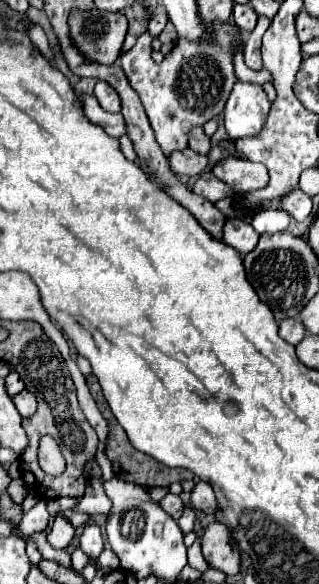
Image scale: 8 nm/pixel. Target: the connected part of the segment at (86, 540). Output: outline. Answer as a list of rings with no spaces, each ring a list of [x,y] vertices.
[[[86,524],[84,526],[84,532],[80,536],[80,548],[84,550],[84,554],[88,554],[92,558],[98,558],[102,554],[104,540],[102,540],[100,528],[96,524]]]

